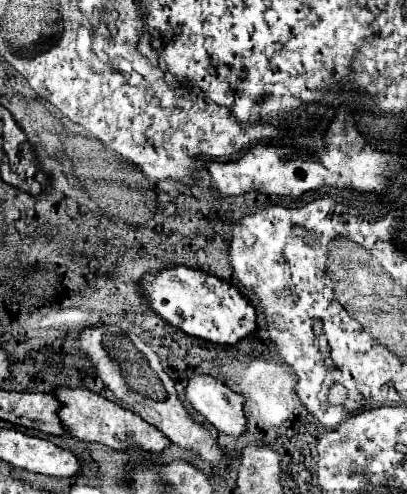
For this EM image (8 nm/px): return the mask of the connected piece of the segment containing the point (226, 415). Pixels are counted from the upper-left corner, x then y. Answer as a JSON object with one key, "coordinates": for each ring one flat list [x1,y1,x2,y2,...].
{"coordinates":[[191,374,185,388,189,404,201,412,219,432,239,438,247,432,247,418,243,414,243,396,229,390,213,376]]}

